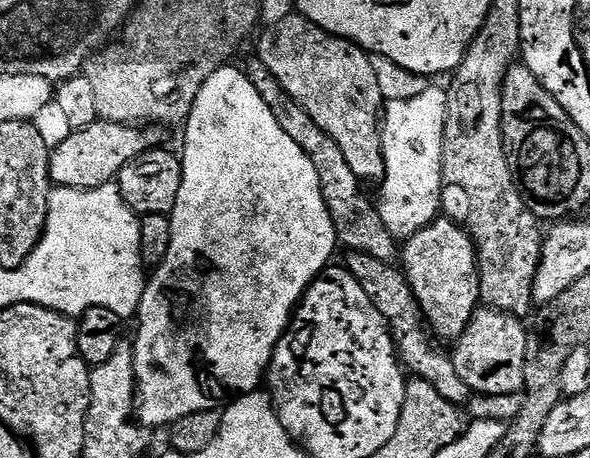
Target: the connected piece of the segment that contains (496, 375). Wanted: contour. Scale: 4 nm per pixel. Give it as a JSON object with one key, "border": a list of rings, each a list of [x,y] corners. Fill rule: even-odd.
{"border":[[[487,307],[477,311],[466,331],[455,342],[452,362],[459,378],[466,383],[469,392],[490,396],[521,392],[525,383],[527,326],[518,317]]]}

